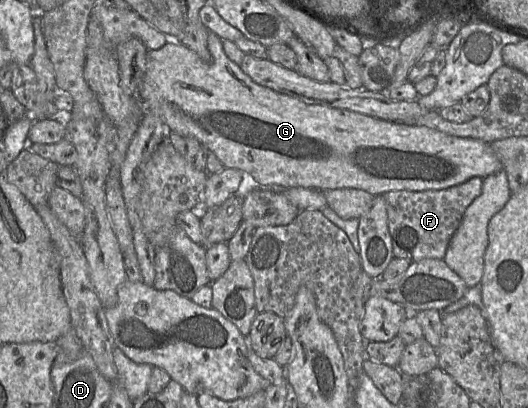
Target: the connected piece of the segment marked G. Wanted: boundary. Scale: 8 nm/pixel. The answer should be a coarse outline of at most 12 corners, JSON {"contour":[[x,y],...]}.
{"contour":[[148,50],[138,103],[259,187],[445,189],[490,143]]}

